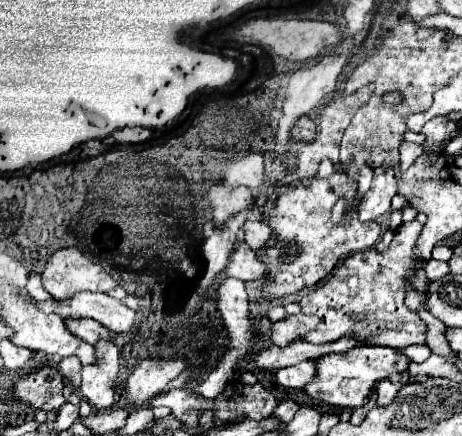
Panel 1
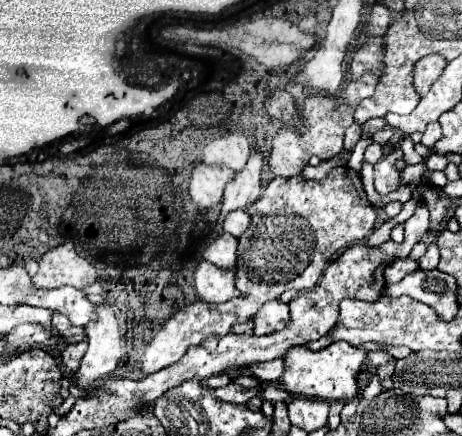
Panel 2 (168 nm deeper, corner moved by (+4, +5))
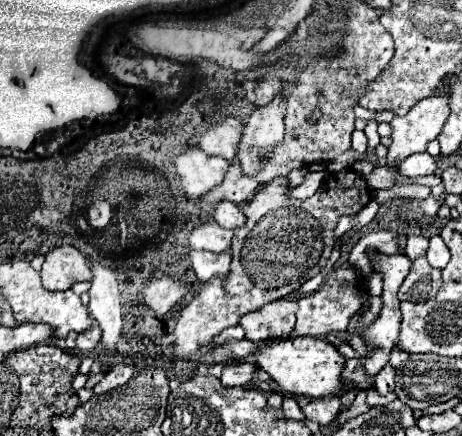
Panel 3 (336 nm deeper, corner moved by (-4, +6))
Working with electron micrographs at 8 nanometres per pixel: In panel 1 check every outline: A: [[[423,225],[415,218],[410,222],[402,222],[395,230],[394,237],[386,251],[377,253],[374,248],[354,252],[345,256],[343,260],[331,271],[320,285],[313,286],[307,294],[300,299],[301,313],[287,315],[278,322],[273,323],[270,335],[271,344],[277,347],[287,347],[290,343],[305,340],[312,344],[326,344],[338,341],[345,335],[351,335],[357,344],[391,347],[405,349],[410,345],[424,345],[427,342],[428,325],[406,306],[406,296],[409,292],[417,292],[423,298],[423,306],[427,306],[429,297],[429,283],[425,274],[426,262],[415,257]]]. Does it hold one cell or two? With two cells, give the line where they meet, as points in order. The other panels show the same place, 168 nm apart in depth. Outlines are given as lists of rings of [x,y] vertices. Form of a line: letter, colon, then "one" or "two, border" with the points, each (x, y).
A: two, border (301, 312), (313, 314), (318, 319), (318, 324), (303, 339)

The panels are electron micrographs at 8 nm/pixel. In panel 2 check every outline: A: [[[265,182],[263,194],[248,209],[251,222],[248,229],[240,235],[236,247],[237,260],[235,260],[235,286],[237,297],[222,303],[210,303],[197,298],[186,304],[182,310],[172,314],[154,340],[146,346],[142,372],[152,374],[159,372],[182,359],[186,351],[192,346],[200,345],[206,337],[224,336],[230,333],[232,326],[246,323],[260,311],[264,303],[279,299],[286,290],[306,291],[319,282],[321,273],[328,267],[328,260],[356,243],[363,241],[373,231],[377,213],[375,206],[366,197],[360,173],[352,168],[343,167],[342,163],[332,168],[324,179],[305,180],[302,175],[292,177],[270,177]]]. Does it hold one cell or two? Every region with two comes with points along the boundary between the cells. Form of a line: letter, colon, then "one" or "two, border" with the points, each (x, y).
A: one

